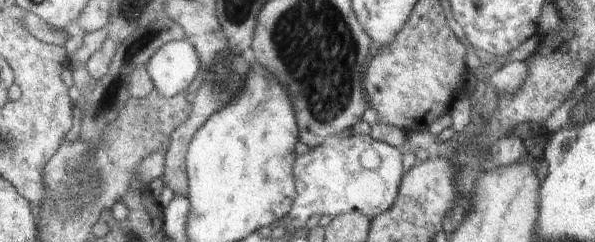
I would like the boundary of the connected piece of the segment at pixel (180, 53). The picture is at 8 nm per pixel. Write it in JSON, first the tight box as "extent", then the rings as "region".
{"extent":[146,39,201,98],"region":[[[186,39],[160,46],[146,64],[154,88],[167,98],[184,92],[201,69],[195,47]]]}

